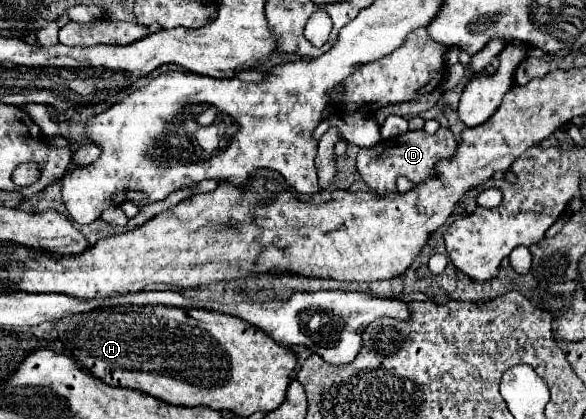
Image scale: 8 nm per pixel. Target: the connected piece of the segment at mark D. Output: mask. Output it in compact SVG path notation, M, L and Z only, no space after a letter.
M439 128L433 136L427 134L425 130L419 132L405 132L401 136L381 140L373 148L363 148L357 156L357 172L361 174L363 182L379 196L387 194L397 194L397 178L405 176L413 184L421 184L429 178L437 178L435 166L441 160L451 160L455 154L457 140L449 128Z

